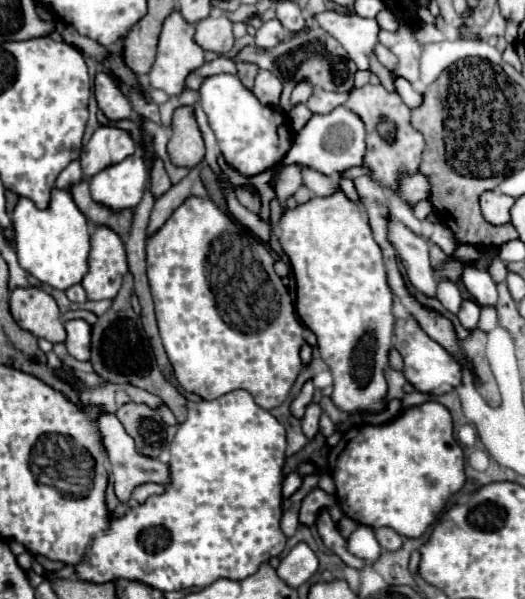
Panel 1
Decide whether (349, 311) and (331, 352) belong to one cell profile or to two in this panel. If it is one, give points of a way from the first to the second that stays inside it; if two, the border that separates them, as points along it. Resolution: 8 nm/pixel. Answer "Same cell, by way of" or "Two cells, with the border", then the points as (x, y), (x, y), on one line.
Same cell, by way of (350, 334)

